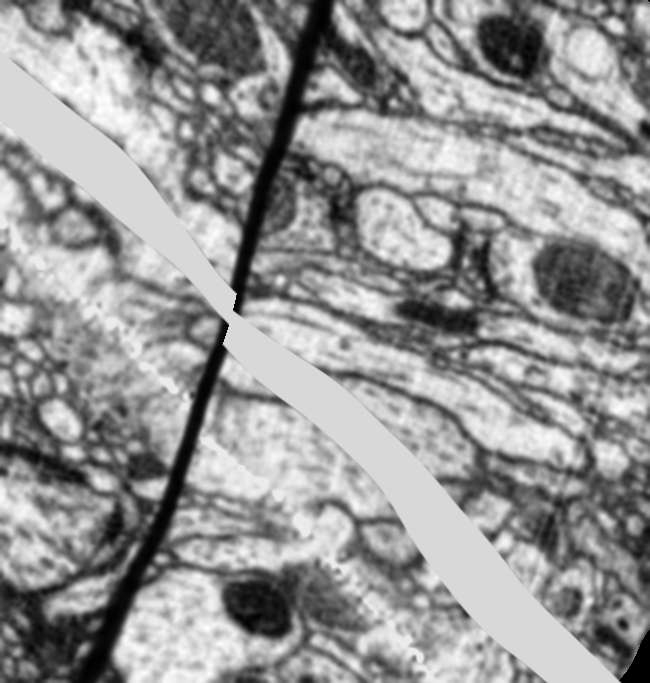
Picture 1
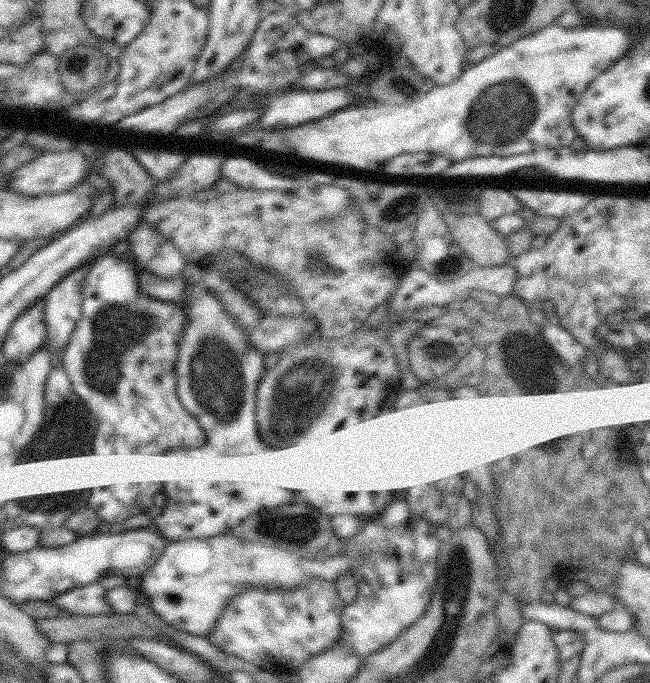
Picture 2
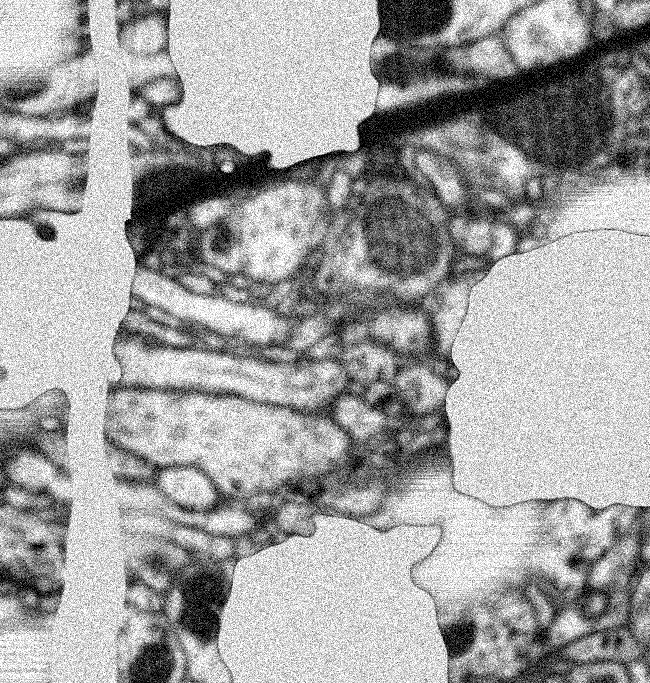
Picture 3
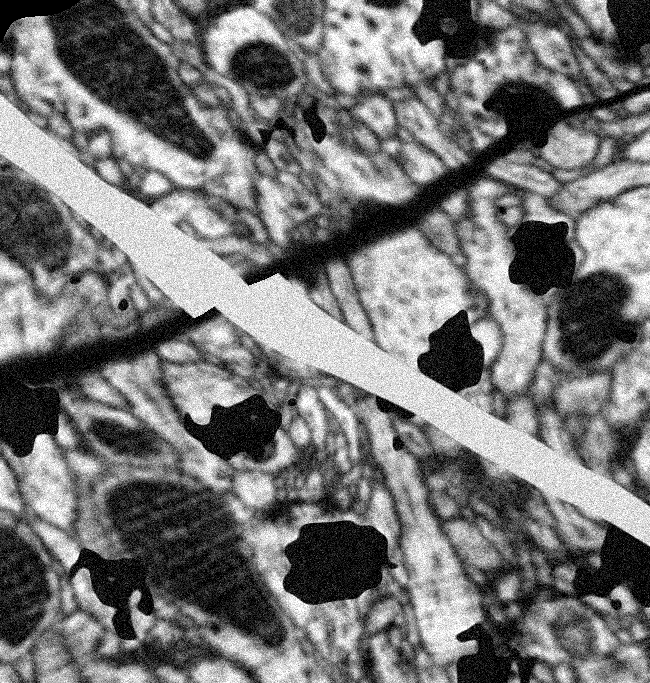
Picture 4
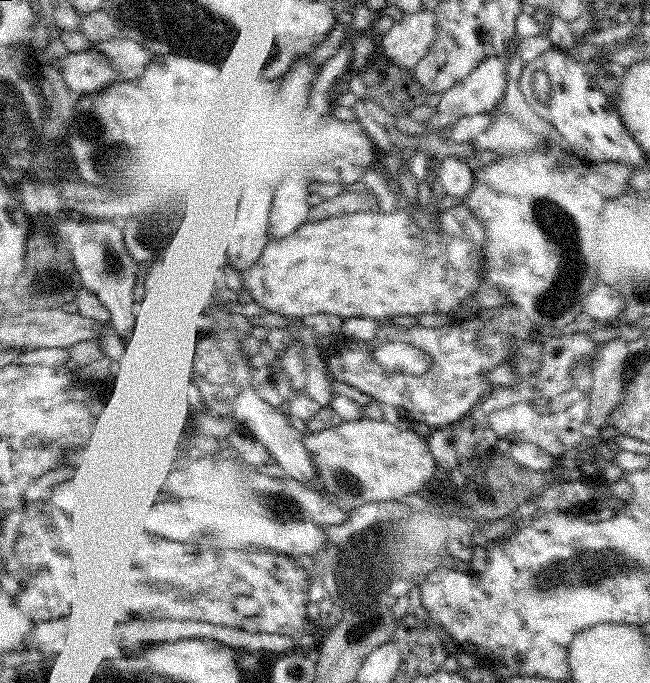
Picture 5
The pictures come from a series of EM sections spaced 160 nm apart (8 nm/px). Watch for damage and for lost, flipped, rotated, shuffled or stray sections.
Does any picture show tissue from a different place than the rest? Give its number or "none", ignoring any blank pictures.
2

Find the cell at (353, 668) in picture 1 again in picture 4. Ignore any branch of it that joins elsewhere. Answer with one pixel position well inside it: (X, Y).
(591, 394)

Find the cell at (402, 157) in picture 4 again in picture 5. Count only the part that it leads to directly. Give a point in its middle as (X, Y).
(455, 177)

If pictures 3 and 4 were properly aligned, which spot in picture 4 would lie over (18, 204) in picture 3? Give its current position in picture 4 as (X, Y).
(267, 624)

